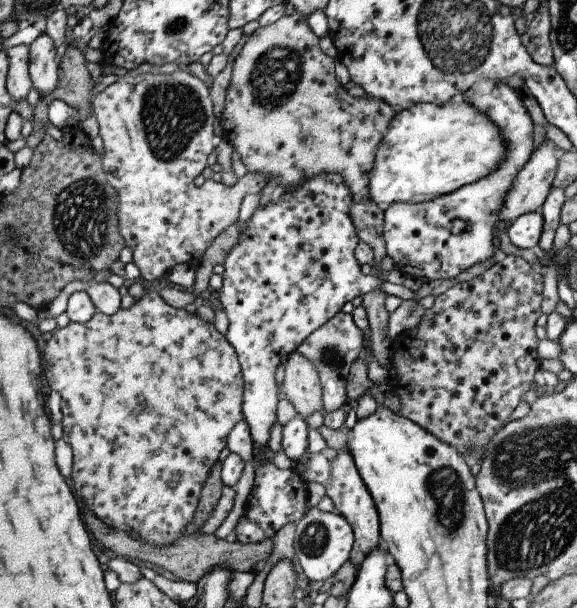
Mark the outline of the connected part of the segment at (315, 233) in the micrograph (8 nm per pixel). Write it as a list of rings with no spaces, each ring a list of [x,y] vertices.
[[[319,173],[305,179],[300,185],[278,191],[265,206],[258,205],[246,221],[245,230],[238,232],[235,244],[222,260],[222,284],[218,294],[228,325],[224,337],[234,348],[243,379],[241,412],[247,423],[255,454],[263,449],[270,439],[271,427],[276,423],[275,404],[278,386],[273,374],[277,366],[316,328],[325,324],[341,310],[345,302],[355,296],[363,296],[371,289],[383,289],[403,301],[415,299],[415,293],[403,285],[394,285],[382,279],[363,275],[355,260],[354,248],[359,242],[349,216],[352,198],[337,173]]]

